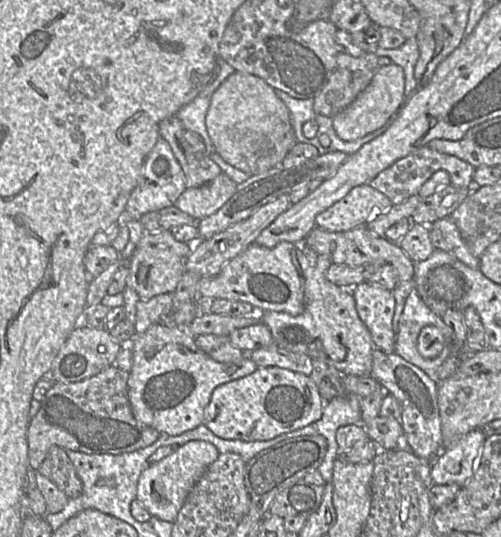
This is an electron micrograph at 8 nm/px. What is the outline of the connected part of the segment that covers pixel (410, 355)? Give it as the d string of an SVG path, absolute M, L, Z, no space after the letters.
M413 287L399 320L394 352L421 370L432 370L442 364L452 352L452 343L446 342L442 352L431 359L422 357L417 349L417 340L422 328L430 325L440 329L440 320L442 318L423 302L416 287Z

